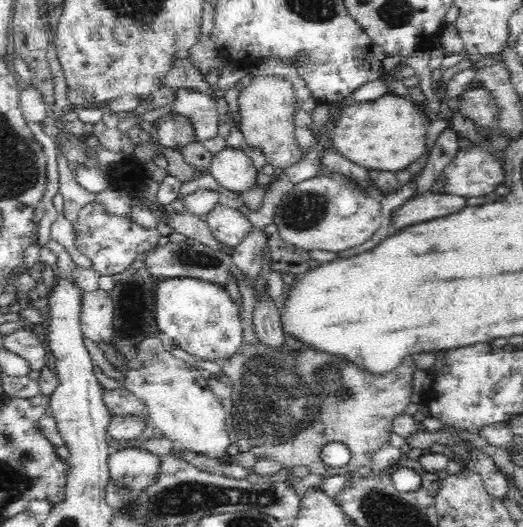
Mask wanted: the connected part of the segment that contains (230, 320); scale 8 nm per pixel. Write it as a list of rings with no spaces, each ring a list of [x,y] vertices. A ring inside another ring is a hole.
[[[162,278],[156,289],[156,322],[177,348],[203,361],[221,364],[233,357],[244,344],[239,308],[230,293],[219,285],[195,278]]]

